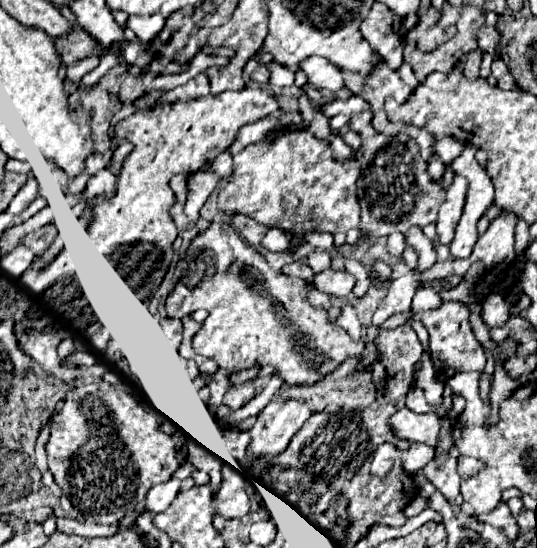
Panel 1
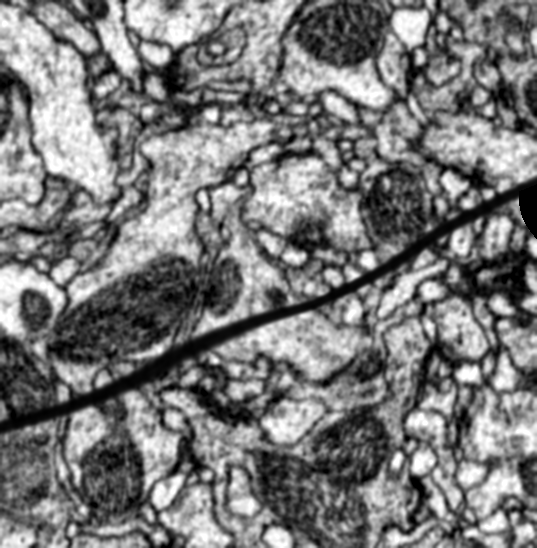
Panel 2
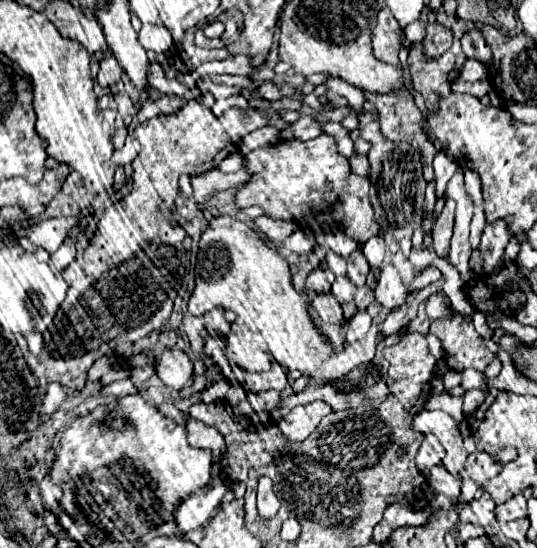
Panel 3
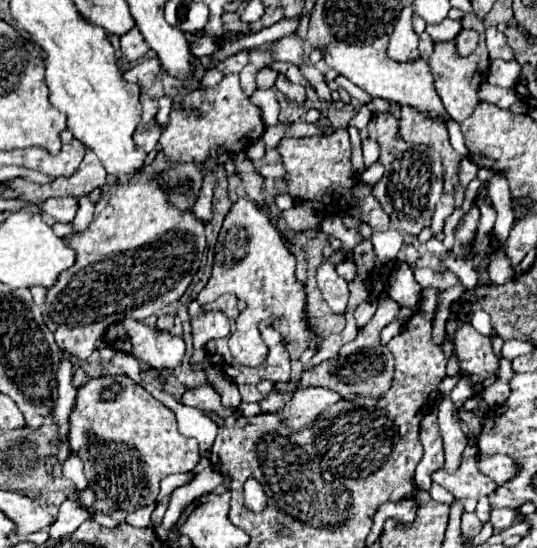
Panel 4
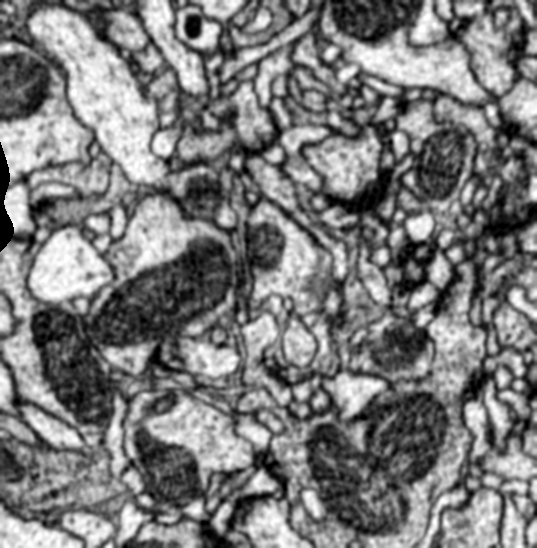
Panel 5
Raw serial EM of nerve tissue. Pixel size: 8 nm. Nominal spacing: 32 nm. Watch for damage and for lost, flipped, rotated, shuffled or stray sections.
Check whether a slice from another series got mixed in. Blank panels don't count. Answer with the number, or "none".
none

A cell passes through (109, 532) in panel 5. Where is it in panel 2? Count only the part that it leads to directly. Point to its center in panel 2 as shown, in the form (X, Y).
(13, 538)

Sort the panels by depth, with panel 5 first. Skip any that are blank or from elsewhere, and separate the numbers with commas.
5, 4, 3, 2, 1

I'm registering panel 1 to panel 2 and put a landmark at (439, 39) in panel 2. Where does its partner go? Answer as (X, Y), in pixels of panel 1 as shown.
(435, 2)

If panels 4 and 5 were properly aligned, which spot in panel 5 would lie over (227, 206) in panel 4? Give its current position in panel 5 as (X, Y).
(248, 209)

